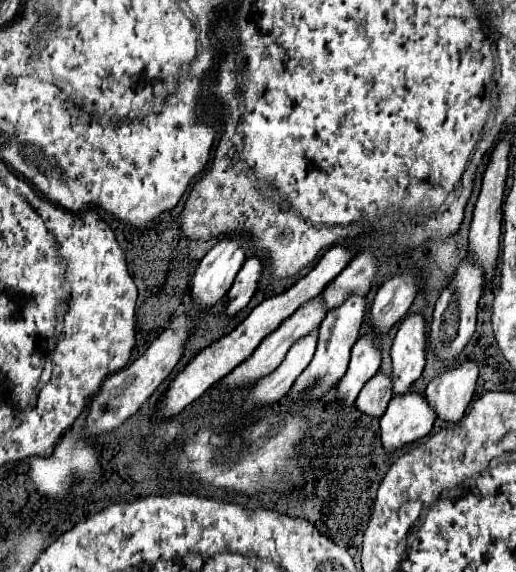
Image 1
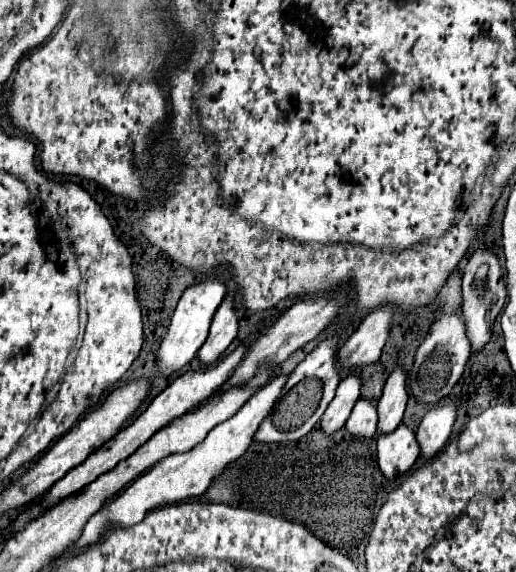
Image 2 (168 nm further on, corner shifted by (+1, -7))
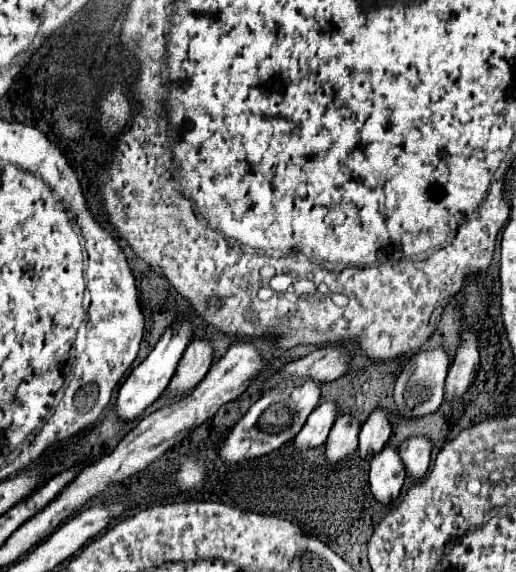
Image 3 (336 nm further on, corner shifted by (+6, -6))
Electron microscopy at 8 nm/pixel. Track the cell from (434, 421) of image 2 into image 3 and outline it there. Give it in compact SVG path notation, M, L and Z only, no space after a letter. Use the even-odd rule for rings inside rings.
M426 436L408 438L406 442L400 444L398 452L400 452L402 460L404 460L406 472L408 472L412 478L422 478L422 476L428 472L430 452L432 452L432 442L430 442L430 438L426 438Z

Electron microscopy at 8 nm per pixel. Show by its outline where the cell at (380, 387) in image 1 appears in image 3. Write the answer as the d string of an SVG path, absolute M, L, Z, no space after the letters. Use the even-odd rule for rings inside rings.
M344 414L338 416L330 436L326 440L326 458L330 462L340 462L344 460L350 452L354 452L358 448L358 432L360 432L360 420Z

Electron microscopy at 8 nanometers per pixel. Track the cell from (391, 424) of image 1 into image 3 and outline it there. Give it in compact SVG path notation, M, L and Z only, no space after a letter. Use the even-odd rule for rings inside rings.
M386 444L370 460L370 490L382 504L390 504L398 494L406 478L406 466L398 456L394 444Z

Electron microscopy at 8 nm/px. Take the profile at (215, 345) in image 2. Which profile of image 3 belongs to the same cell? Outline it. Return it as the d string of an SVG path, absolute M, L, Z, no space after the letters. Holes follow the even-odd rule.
M192 340L190 348L186 348L186 356L182 356L182 364L178 364L178 372L174 374L168 390L172 394L192 390L210 370L212 356L214 348L210 340Z

